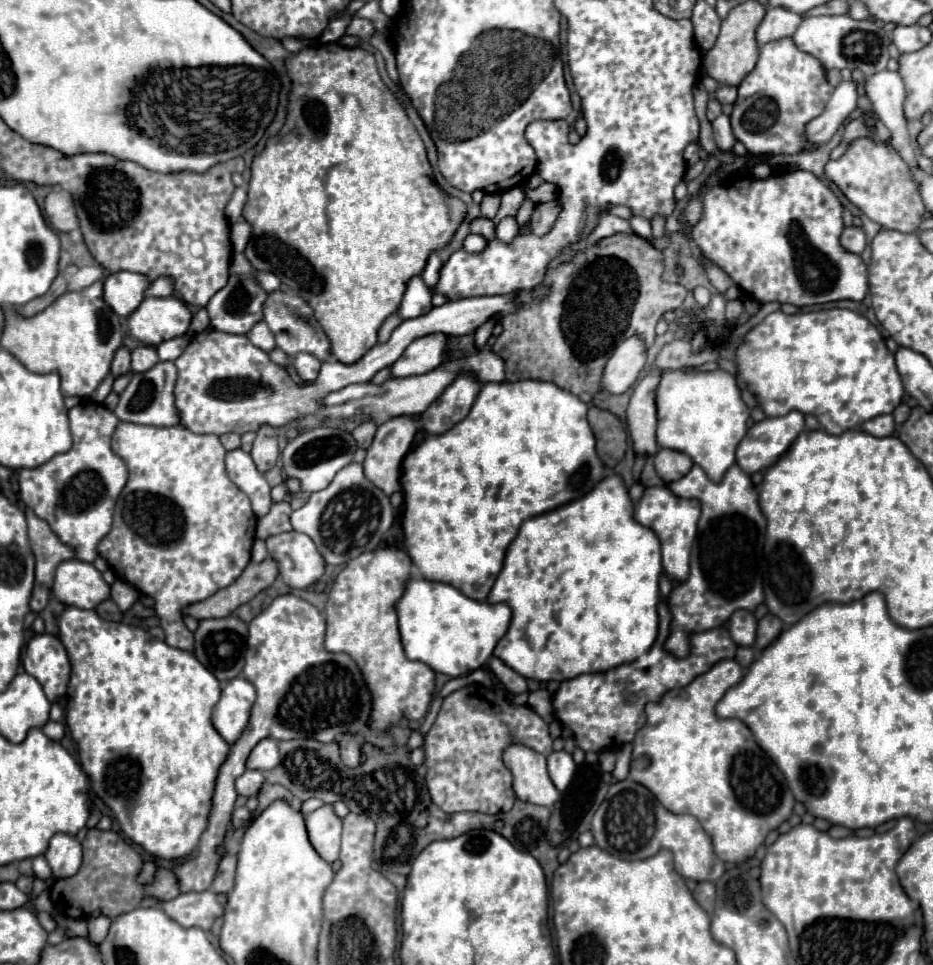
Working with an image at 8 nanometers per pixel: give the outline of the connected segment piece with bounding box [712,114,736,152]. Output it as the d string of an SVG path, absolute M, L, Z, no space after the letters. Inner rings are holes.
M722 114L722 124L712 124L712 128L714 128L714 140L716 140L716 146L718 146L722 152L732 150L736 138L734 138L734 134L732 134L728 116Z

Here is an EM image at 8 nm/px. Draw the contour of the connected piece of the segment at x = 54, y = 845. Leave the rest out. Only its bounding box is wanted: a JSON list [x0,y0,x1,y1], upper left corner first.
[44,834,82,878]

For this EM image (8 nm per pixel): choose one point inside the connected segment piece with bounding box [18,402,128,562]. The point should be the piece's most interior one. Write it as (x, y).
(75, 492)

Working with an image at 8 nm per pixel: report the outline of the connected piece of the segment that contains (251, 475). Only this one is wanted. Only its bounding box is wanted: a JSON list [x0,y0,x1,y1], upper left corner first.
[226,448,270,518]

